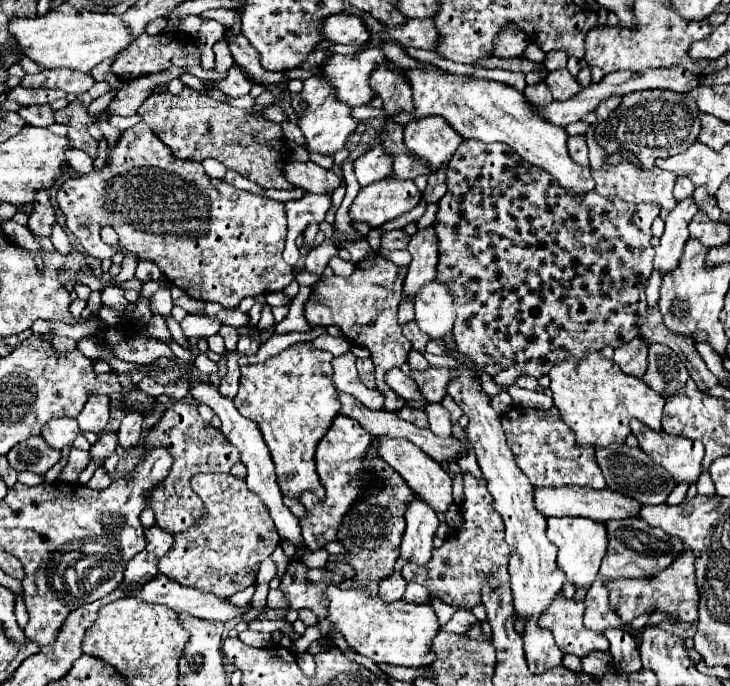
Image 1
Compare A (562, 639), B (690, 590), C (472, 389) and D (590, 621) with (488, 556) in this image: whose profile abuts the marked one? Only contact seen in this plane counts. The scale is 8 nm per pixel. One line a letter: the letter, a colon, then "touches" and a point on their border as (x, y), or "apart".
A: apart
B: apart
C: touches (504, 529)
D: apart

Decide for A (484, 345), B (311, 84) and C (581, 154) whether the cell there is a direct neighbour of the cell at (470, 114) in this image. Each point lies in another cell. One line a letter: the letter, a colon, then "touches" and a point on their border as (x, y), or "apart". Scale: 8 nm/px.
A: touches (530, 164)
B: touches (352, 115)
C: touches (571, 157)

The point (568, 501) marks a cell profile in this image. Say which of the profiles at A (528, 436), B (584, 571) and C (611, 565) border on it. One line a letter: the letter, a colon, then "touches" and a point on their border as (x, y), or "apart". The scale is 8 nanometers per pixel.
A: touches (571, 485)
B: touches (578, 516)
C: touches (619, 518)

